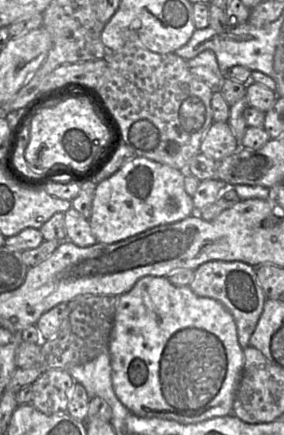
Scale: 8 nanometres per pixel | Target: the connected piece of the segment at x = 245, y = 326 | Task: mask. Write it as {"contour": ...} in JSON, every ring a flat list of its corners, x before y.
{"contour":[[208,261,193,272,190,289,199,296,220,302,233,318,241,346,251,348,250,339,267,298,258,282,255,267,242,261]]}

